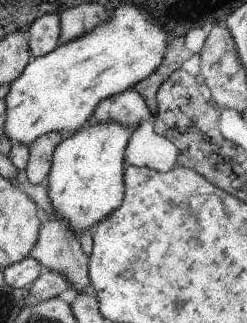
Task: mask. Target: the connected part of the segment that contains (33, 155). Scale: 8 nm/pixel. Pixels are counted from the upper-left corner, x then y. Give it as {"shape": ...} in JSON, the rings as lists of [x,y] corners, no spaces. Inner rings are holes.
{"shape":[[[48,133],[48,135],[42,135],[38,139],[34,139],[34,143],[28,145],[28,163],[24,167],[24,173],[26,173],[26,179],[32,183],[32,185],[40,185],[42,177],[48,175],[48,169],[50,169],[50,161],[52,161],[52,153],[54,149],[58,147],[58,135],[56,133]]]}

